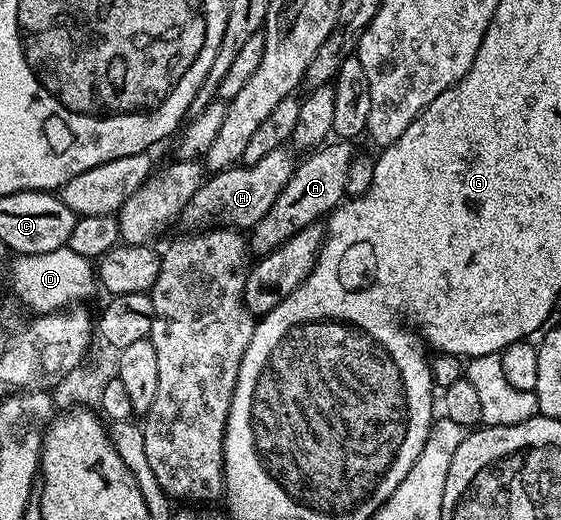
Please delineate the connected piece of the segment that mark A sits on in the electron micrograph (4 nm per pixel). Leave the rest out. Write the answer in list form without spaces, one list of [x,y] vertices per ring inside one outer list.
[[[338,138],[313,149],[309,155],[297,161],[288,186],[284,186],[284,190],[280,190],[280,198],[272,202],[272,210],[268,210],[268,214],[264,214],[264,218],[260,218],[257,226],[250,230],[248,248],[253,255],[276,250],[288,238],[292,238],[292,234],[296,234],[304,226],[319,223],[323,218],[329,217],[343,203],[348,170],[356,155],[354,146],[351,141]]]

